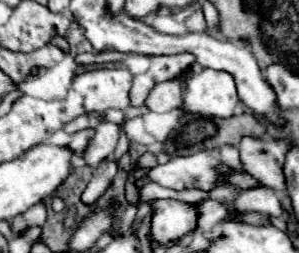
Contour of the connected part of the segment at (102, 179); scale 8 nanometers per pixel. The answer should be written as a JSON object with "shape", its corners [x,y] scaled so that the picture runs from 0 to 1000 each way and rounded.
{"shape":[[[344,628],[344,644],[331,644],[331,652],[318,660],[311,708],[304,708],[304,723],[291,731],[291,747],[284,747],[278,779],[271,779],[278,802],[318,810],[318,802],[338,787],[338,771],[351,763],[351,747],[371,731],[391,668],[398,668],[398,644],[385,644],[385,636],[371,636],[371,628]]]}

